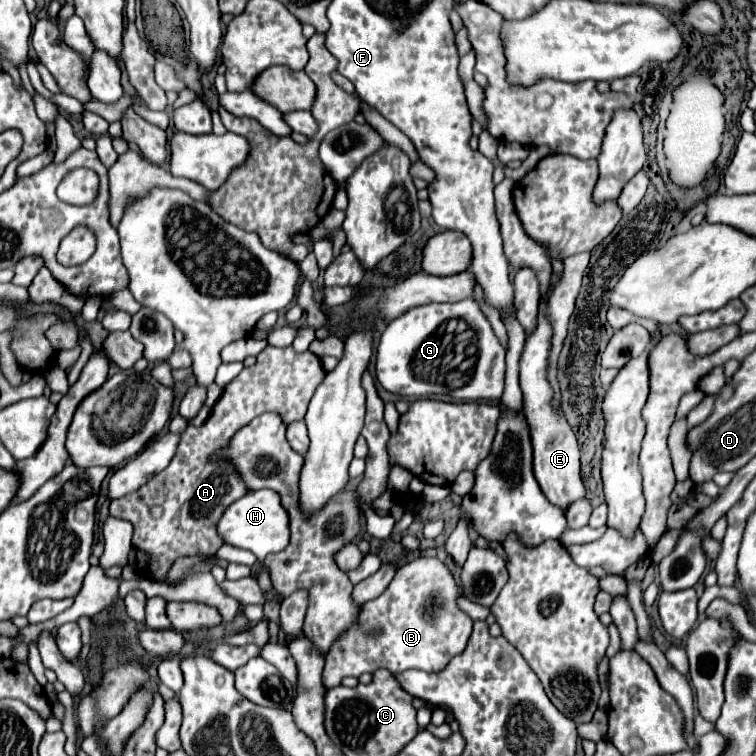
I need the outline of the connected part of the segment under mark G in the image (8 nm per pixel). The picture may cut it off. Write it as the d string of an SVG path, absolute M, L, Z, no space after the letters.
M460 300L454 304L426 304L416 306L394 318L384 330L378 354L376 354L376 378L394 394L408 398L424 398L430 394L448 394L456 400L490 400L500 398L504 390L504 354L500 340L496 338L486 314L476 300Z

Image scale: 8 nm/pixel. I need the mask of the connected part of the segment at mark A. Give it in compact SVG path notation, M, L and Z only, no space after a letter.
M266 346L258 354L256 364L244 368L224 388L224 394L212 408L212 416L202 426L186 428L168 468L148 480L140 490L110 502L110 516L132 522L132 544L152 556L148 570L152 578L164 578L172 562L180 556L216 554L222 546L220 534L216 532L220 516L232 502L250 492L232 462L228 458L212 458L212 454L228 448L232 442L230 438L264 412L280 414L286 426L302 420L308 402L324 376L322 362L312 352L298 354L292 346Z

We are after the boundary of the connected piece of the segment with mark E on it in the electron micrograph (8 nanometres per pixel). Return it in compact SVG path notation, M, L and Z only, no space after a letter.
M552 272L550 288L540 302L536 328L526 334L524 350L520 354L520 390L524 394L524 416L530 428L532 448L534 448L534 476L546 494L546 498L566 510L566 506L572 500L578 500L584 496L584 484L580 478L580 448L576 444L576 434L572 432L564 412L554 406L554 390L548 380L548 368L550 368L550 348L552 348L552 322L548 316L548 302L550 296L560 282L562 272Z

